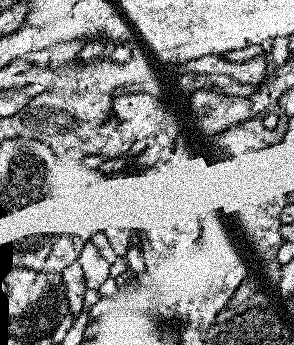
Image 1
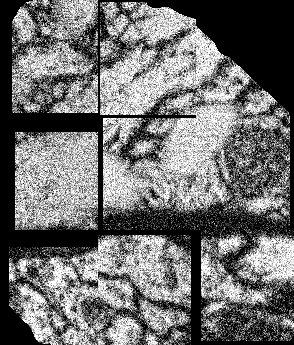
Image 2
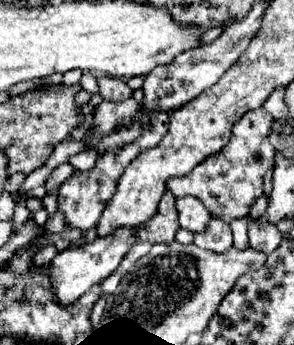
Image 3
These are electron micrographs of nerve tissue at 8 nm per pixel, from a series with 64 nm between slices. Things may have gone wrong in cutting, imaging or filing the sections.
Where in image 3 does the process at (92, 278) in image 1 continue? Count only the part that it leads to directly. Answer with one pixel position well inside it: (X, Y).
(5, 207)

